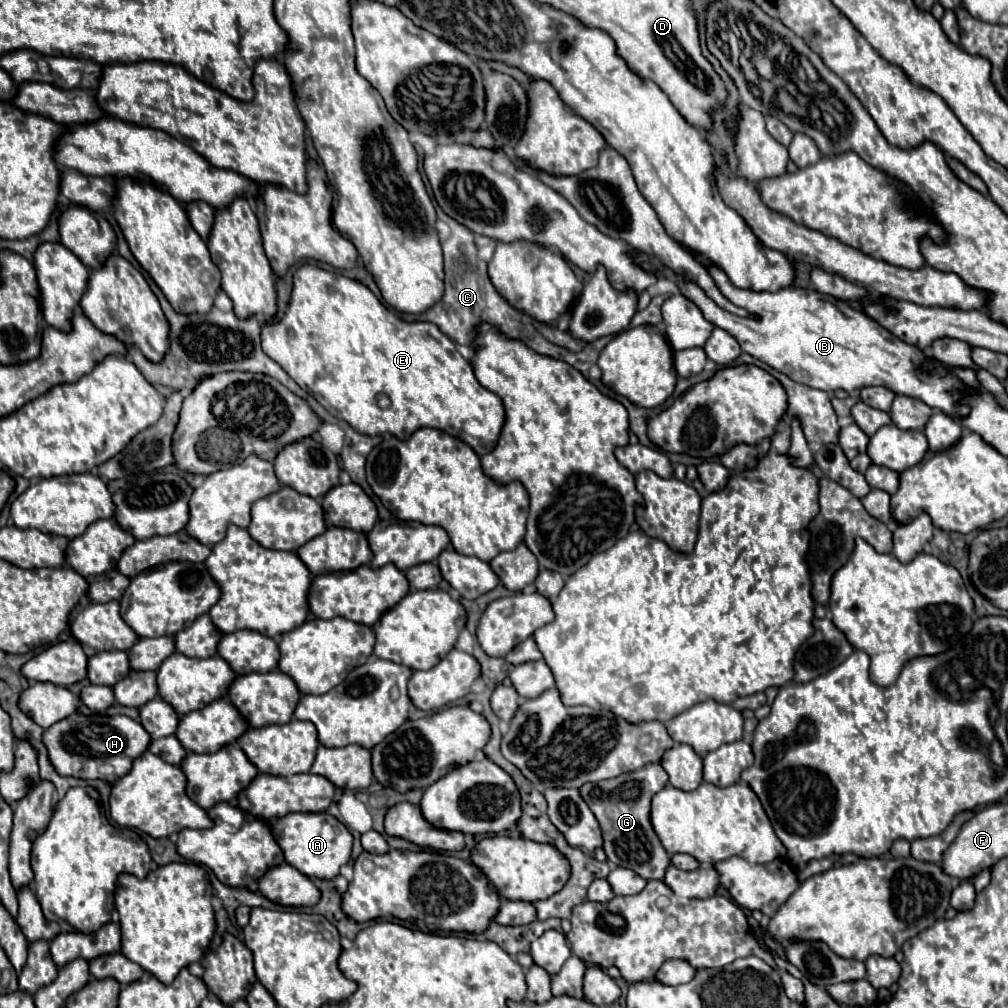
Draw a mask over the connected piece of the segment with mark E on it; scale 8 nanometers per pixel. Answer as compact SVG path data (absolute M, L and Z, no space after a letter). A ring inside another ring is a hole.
M303 265L295 271L291 303L285 317L277 325L263 327L263 351L275 359L299 387L323 395L321 399L327 403L325 409L329 409L331 415L347 421L363 435L391 433L405 441L419 427L433 427L451 431L453 437L467 443L477 455L485 455L495 449L505 425L501 399L477 381L471 363L463 359L455 341L451 341L437 325L401 321L363 283L319 269L317 265ZM377 393L389 395L389 409L377 407Z

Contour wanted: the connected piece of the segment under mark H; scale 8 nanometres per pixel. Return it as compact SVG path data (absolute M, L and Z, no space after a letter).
M73 713L43 731L43 743L49 751L49 761L55 771L63 777L77 777L77 779L103 779L115 781L129 773L131 761L141 757L147 751L151 735L125 715L83 715Z

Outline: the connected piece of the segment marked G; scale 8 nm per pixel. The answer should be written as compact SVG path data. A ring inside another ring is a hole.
M659 763L645 765L643 769L623 773L613 779L599 783L585 783L579 787L583 801L589 805L597 817L603 831L603 849L609 857L609 863L617 867L627 867L641 875L643 879L663 879L665 869L669 867L669 855L663 849L659 837L655 835L649 819L651 797L667 785L667 773Z

